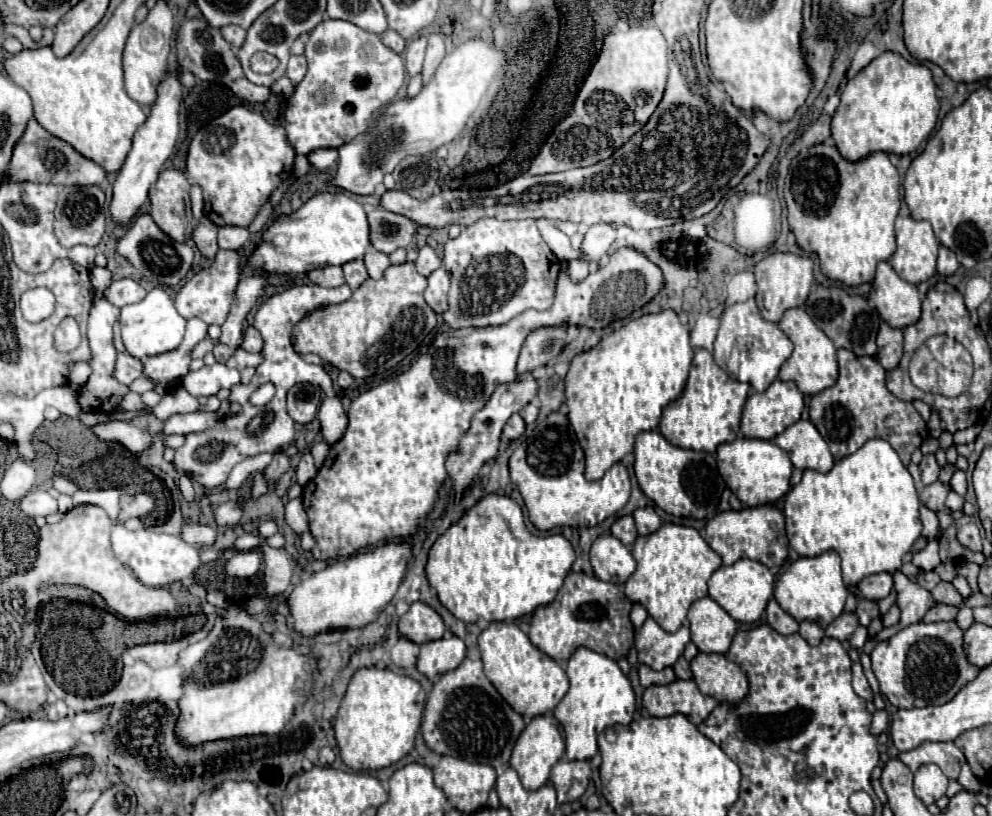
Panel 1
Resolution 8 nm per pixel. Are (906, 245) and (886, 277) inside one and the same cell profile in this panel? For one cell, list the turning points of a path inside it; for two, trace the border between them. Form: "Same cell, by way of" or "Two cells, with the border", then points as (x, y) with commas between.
Two cells, with the border (889, 262), (895, 273), (898, 273), (899, 277), (903, 278), (903, 281), (917, 286)

